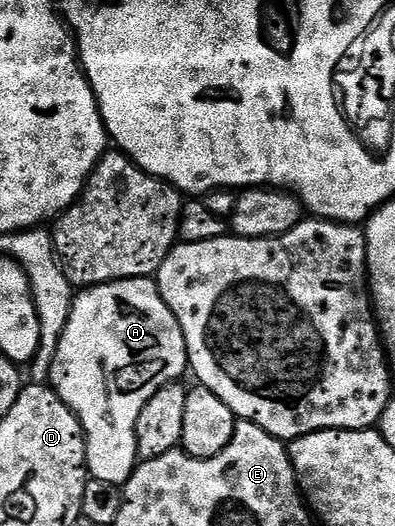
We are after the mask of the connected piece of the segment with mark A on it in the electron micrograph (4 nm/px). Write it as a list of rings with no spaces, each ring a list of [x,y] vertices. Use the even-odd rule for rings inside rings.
[[[153,277],[148,278],[129,278],[128,280],[120,280],[119,282],[109,282],[103,286],[91,286],[89,288],[83,289],[81,293],[77,295],[74,299],[74,306],[70,310],[70,315],[68,316],[68,324],[64,328],[64,332],[60,336],[60,344],[56,348],[56,356],[52,360],[52,372],[50,373],[49,385],[53,387],[56,391],[58,398],[62,401],[68,409],[71,410],[73,414],[78,418],[79,422],[82,423],[82,433],[86,435],[86,469],[88,471],[90,478],[95,478],[96,480],[108,480],[112,484],[117,486],[122,486],[130,477],[134,474],[134,467],[138,465],[140,459],[138,456],[138,421],[140,416],[144,412],[144,408],[148,404],[148,400],[152,400],[152,396],[156,392],[160,392],[160,388],[164,388],[170,382],[179,381],[183,376],[182,373],[187,373],[188,370],[188,359],[186,357],[186,337],[184,332],[180,328],[180,324],[176,320],[176,316],[172,312],[172,308],[168,308],[168,304],[159,296],[158,294],[158,284]]]

